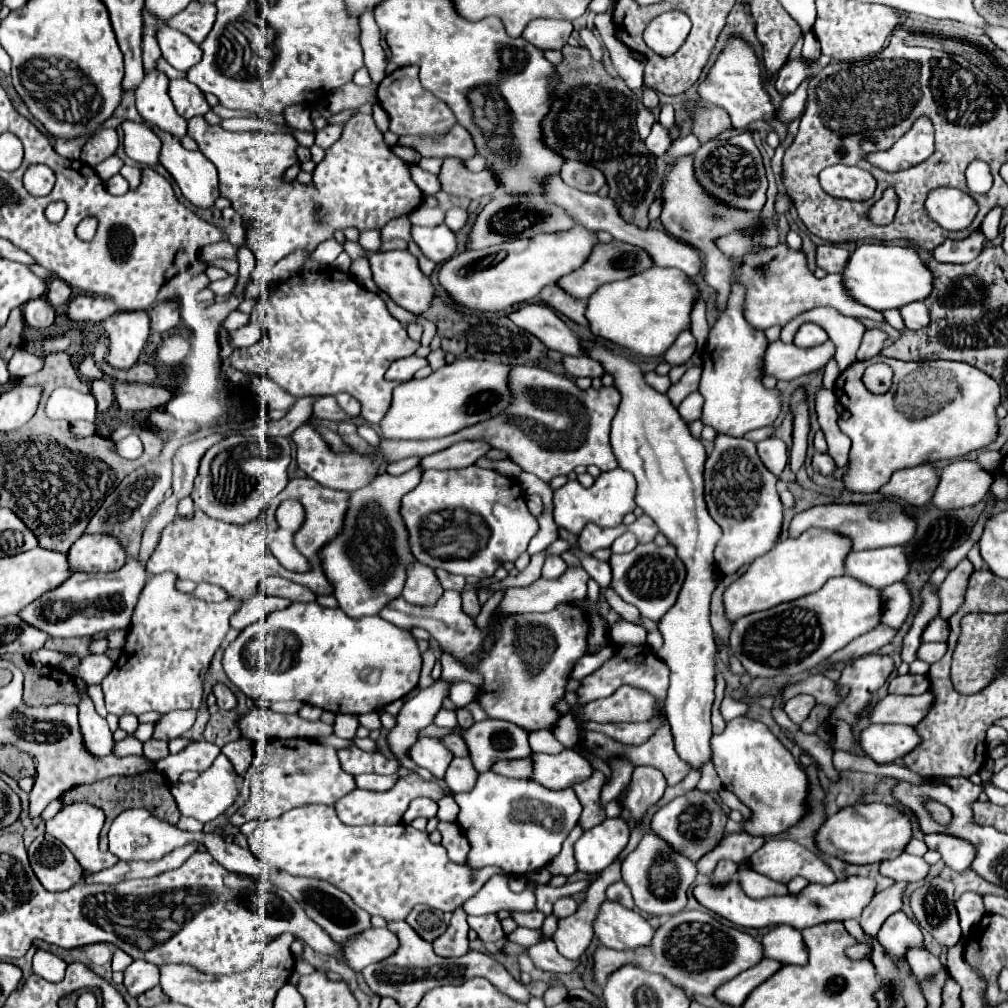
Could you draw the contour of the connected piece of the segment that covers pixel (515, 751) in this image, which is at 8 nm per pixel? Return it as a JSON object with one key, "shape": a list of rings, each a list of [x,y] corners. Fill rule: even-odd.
{"shape":[[[484,719],[480,723],[474,723],[472,727],[468,729],[462,729],[462,727],[454,727],[454,729],[440,728],[432,724],[420,731],[419,737],[442,737],[446,735],[460,735],[468,747],[468,753],[470,753],[470,759],[474,763],[474,767],[482,773],[482,771],[488,771],[492,761],[498,761],[498,759],[524,759],[528,757],[530,753],[530,745],[528,745],[528,731],[520,729],[518,725],[512,725],[508,721],[498,721],[498,719]]]}

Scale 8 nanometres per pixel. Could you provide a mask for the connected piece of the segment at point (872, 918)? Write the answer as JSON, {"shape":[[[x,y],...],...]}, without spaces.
{"shape":[[[894,883],[890,889],[878,893],[862,911],[860,927],[864,929],[866,937],[874,937],[880,929],[880,925],[886,921],[888,915],[900,911],[902,907],[902,891],[908,883]]]}

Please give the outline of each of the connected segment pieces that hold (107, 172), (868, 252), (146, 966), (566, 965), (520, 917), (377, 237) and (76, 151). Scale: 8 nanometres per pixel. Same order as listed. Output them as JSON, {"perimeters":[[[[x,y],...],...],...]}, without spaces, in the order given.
{"perimeters":[[[[112,155],[112,157],[108,157],[106,161],[102,161],[102,163],[98,163],[94,169],[96,169],[96,173],[102,177],[102,179],[108,179],[108,177],[112,177],[112,175],[116,175],[118,171],[120,171],[120,167],[124,165],[124,161],[120,159],[120,157],[116,157],[116,155]]],[[[858,245],[842,269],[842,285],[848,297],[876,311],[898,309],[900,305],[922,301],[932,289],[932,273],[922,265],[914,247],[886,247],[886,245]]],[[[134,961],[124,971],[124,987],[132,997],[142,995],[154,985],[158,985],[158,967],[148,961]]],[[[552,939],[528,947],[526,953],[528,953],[528,957],[532,959],[532,963],[534,963],[538,969],[554,971],[554,973],[570,973],[570,971],[574,971],[574,967],[580,963],[580,961],[568,961],[568,959],[564,959],[564,957],[556,951],[556,945],[554,945]]],[[[536,911],[536,913],[512,913],[512,919],[514,919],[520,927],[538,929],[538,927],[542,927],[544,913],[540,913],[540,911]]],[[[369,230],[360,233],[359,244],[367,251],[376,251],[382,245],[381,230]]],[[[74,137],[74,139],[56,139],[54,143],[54,149],[58,155],[70,159],[70,161],[76,161],[80,159],[80,151],[86,143],[86,137]]]]}

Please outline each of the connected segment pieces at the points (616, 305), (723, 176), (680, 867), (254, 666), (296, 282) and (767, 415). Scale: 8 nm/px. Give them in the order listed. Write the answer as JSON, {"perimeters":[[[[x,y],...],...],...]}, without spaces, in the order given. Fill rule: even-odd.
{"perimeters":[[[[652,265],[638,275],[602,285],[586,301],[586,319],[592,335],[642,357],[660,357],[672,341],[676,341],[678,333],[690,325],[690,311],[696,295],[698,287],[684,271]]],[[[742,133],[738,137],[730,139],[714,139],[702,145],[696,151],[694,159],[696,177],[700,177],[702,185],[714,195],[720,197],[720,201],[728,201],[728,205],[736,205],[742,209],[762,209],[766,201],[766,173],[762,165],[762,157],[758,147],[752,141],[750,133]]],[[[648,829],[638,847],[622,861],[622,881],[630,887],[634,903],[648,915],[676,915],[686,907],[686,893],[696,881],[696,863],[686,855],[674,851],[664,839]]],[[[292,603],[286,609],[278,609],[262,621],[242,629],[240,635],[224,649],[222,667],[228,679],[246,697],[268,701],[296,699],[334,715],[362,715],[364,711],[380,711],[388,703],[410,693],[418,685],[422,655],[410,631],[402,631],[400,627],[384,621],[380,615],[352,619],[342,609],[328,609],[318,603]]],[[[322,269],[314,273],[298,273],[288,281],[279,283],[277,289],[264,301],[264,325],[266,335],[252,347],[234,349],[224,363],[238,371],[270,377],[286,393],[294,397],[316,397],[348,393],[362,405],[362,417],[376,425],[388,409],[392,389],[396,381],[386,381],[384,371],[400,357],[412,355],[420,343],[406,335],[404,325],[394,319],[386,303],[374,293],[362,287],[352,275],[336,269]]],[[[734,285],[728,299],[728,309],[718,317],[716,325],[710,329],[708,341],[702,349],[702,379],[700,393],[704,397],[702,423],[730,437],[742,437],[746,431],[772,425],[780,413],[780,397],[776,389],[764,389],[760,383],[760,357],[768,343],[764,341],[764,331],[752,329],[742,313],[744,287]]]]}

